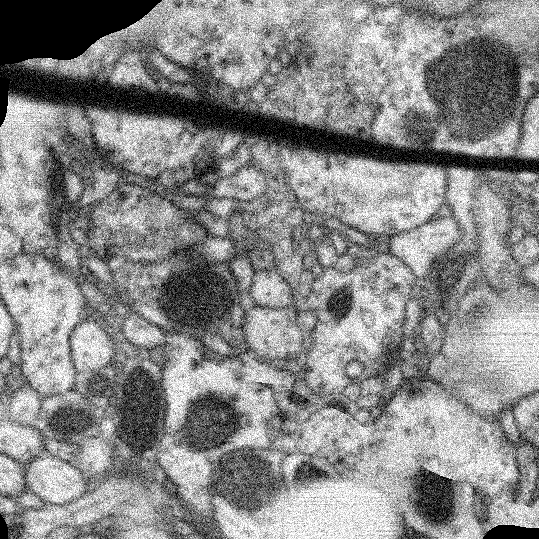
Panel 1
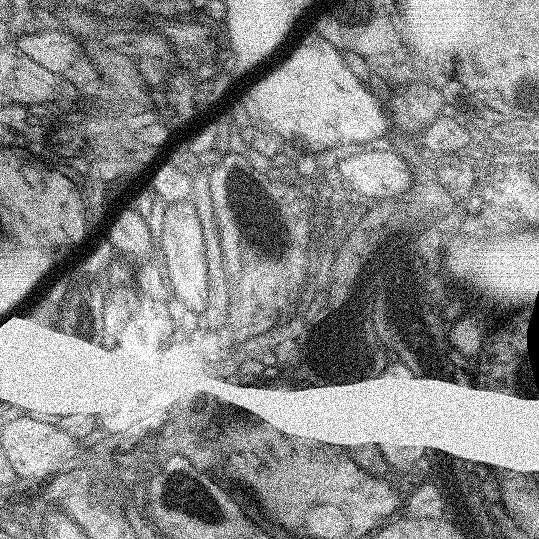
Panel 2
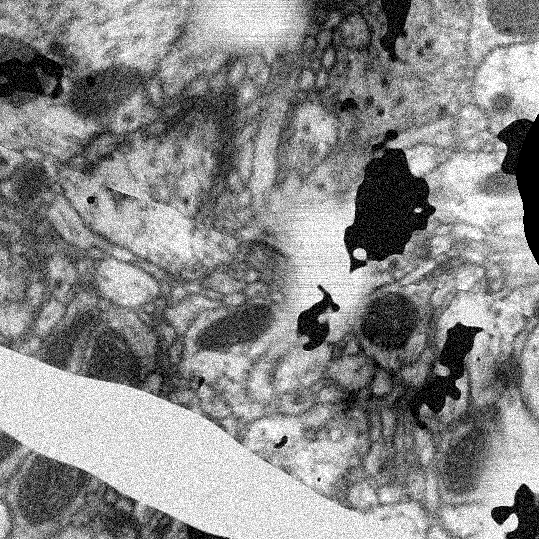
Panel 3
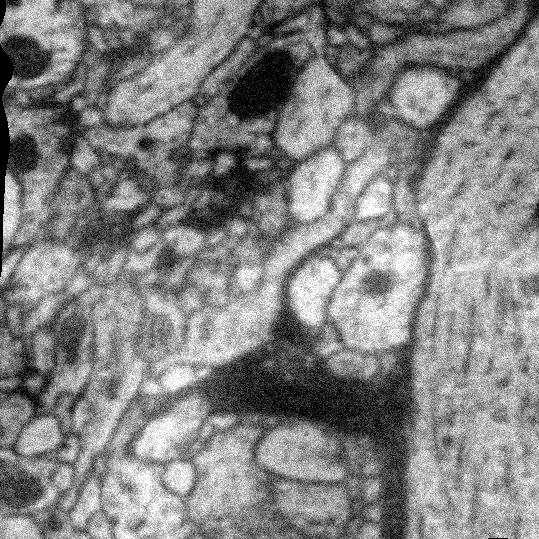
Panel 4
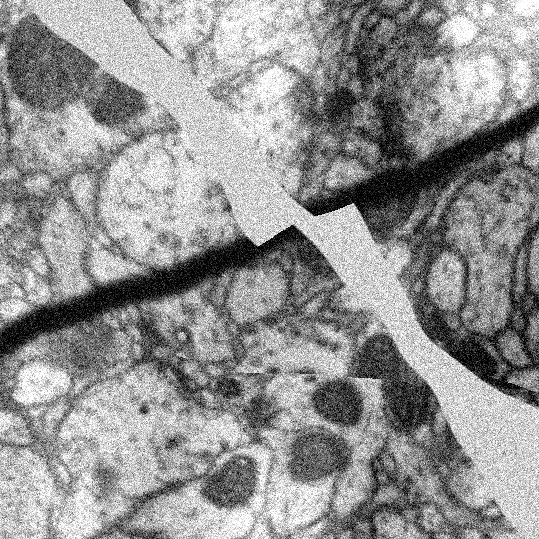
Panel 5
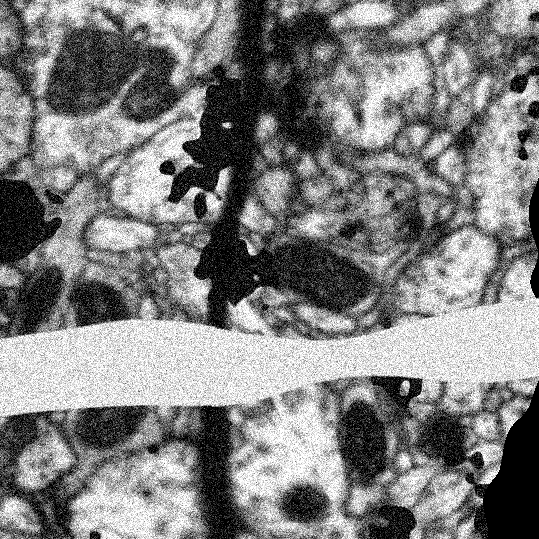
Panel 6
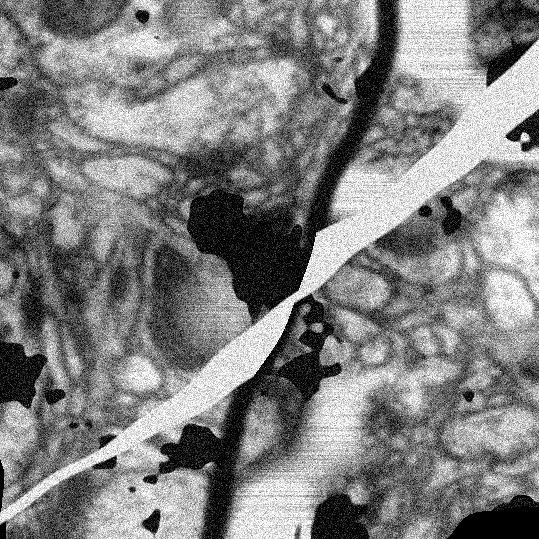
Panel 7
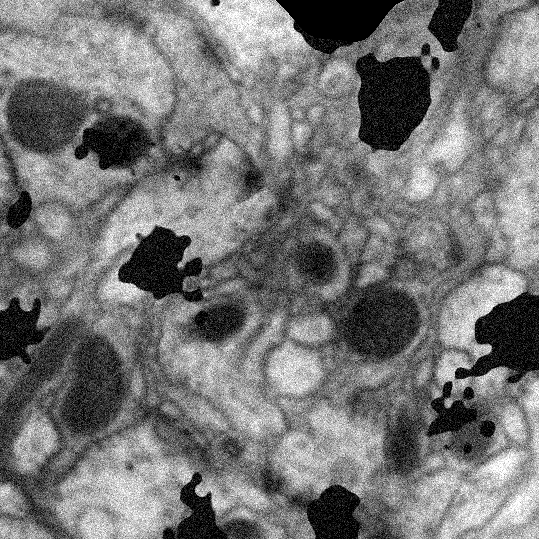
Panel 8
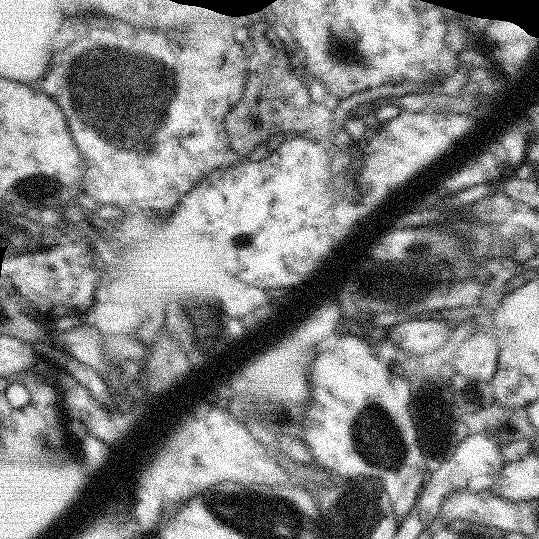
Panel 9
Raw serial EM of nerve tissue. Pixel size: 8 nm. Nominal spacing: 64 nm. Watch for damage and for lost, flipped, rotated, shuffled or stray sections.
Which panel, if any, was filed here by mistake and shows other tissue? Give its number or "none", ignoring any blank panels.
4

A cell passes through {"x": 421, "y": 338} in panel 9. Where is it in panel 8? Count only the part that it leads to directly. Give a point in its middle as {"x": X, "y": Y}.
{"x": 367, "y": 375}

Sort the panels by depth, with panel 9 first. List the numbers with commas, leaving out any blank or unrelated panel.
9, 1, 5, 6, 8, 2, 3, 7

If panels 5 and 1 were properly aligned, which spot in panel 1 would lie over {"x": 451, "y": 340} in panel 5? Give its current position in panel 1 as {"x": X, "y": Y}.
{"x": 87, "y": 397}

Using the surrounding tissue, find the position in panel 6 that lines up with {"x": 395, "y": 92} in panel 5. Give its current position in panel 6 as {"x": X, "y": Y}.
{"x": 302, "y": 67}

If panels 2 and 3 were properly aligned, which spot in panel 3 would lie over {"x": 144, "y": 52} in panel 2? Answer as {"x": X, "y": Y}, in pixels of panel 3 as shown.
{"x": 351, "y": 157}

